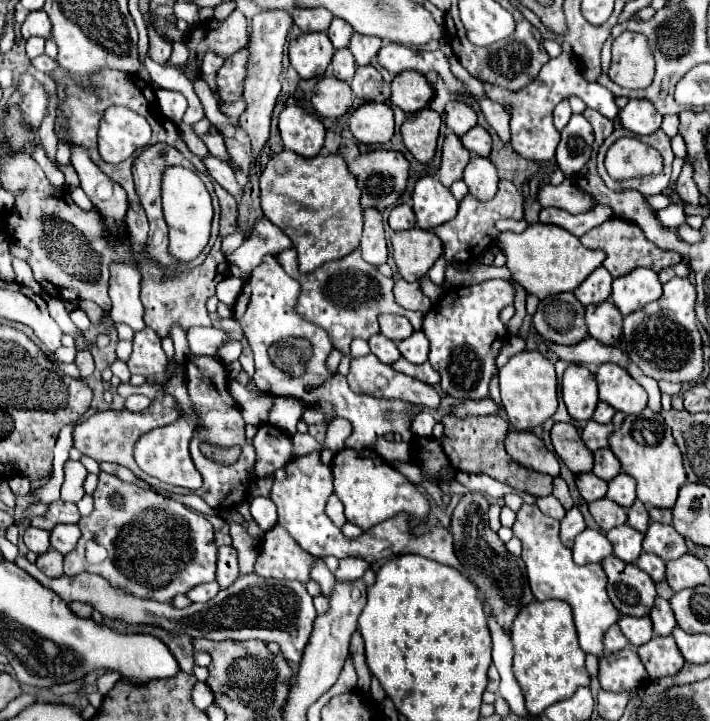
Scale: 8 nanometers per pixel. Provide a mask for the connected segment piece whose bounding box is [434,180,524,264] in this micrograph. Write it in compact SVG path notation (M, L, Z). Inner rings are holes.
M508 180L500 182L498 194L490 202L478 202L474 196L468 194L460 202L456 218L452 218L446 224L440 224L440 228L434 228L434 234L442 240L442 246L444 246L444 254L442 256L446 258L446 262L454 264L454 262L468 262L472 258L478 258L488 246L494 244L494 240L498 236L498 230L494 226L496 220L512 218L512 216L514 216L514 220L522 220L524 218L522 204L524 204L524 196Z

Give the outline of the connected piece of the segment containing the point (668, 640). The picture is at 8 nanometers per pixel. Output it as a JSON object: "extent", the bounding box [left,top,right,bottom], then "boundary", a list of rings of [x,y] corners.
{"extent":[638,636,684,678],"boundary":[[[654,636],[650,642],[638,648],[638,656],[644,662],[650,678],[672,676],[684,664],[684,658],[672,636],[664,636],[664,638]]]}

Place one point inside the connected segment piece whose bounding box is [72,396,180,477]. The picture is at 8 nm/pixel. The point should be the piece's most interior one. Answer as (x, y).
(107, 436)

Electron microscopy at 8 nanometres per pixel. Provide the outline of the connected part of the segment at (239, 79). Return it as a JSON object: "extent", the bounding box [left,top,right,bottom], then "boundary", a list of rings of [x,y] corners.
{"extent":[218,48,248,102],"boundary":[[[244,48],[224,62],[224,66],[218,72],[218,86],[220,86],[218,96],[220,96],[220,100],[232,102],[232,100],[240,98],[246,64],[248,64],[248,54],[244,52]]]}

